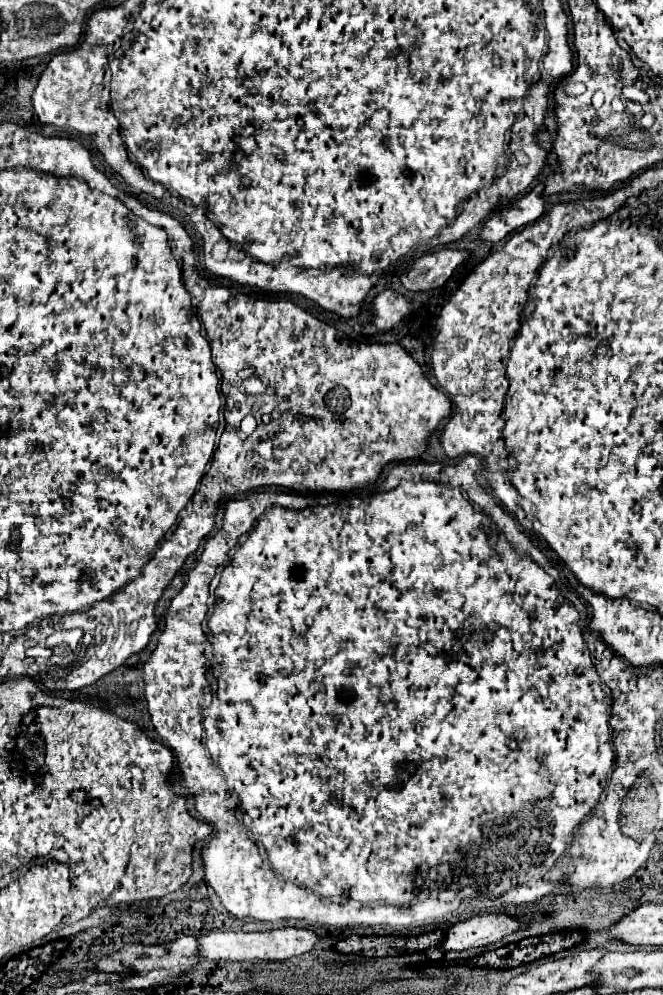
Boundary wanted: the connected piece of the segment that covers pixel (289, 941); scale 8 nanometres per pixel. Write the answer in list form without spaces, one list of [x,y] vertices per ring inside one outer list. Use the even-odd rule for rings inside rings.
[[[282,927],[276,931],[264,931],[264,933],[232,933],[232,931],[214,931],[208,935],[202,935],[198,939],[200,955],[208,961],[226,959],[226,961],[280,961],[290,959],[294,955],[302,955],[312,951],[320,937],[314,931],[308,929],[296,929],[296,927]]]

